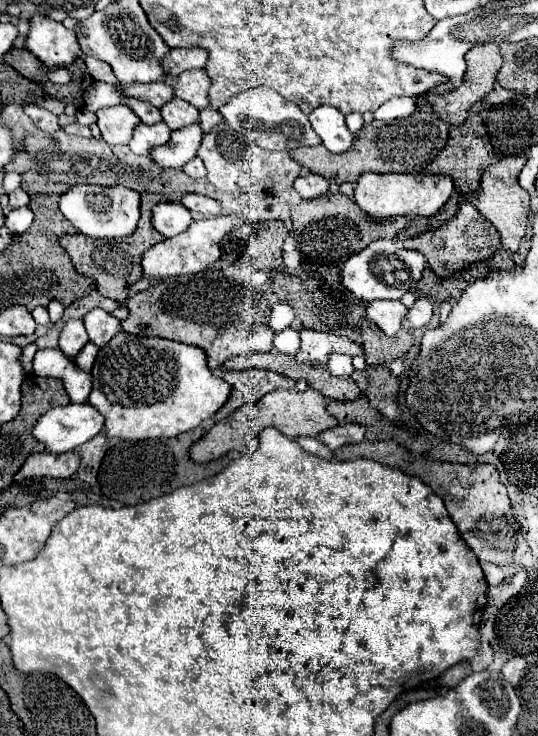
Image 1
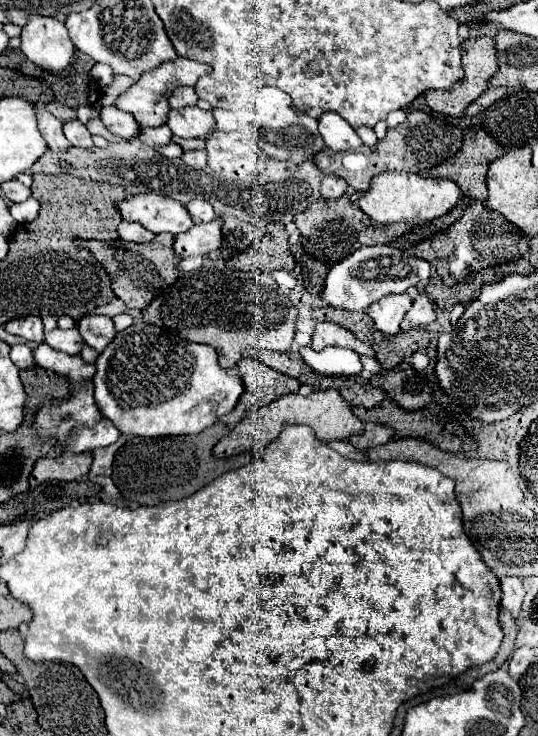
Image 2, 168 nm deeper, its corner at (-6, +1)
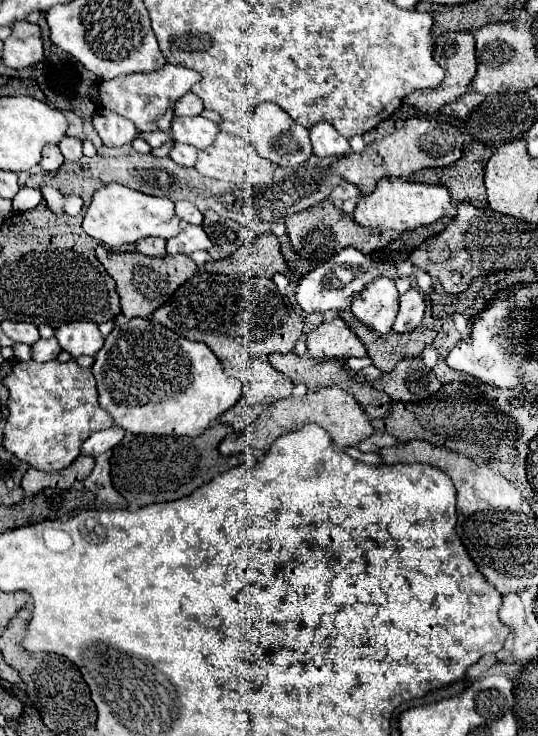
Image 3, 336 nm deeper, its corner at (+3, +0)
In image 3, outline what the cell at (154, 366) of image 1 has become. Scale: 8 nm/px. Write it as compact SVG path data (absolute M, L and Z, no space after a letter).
M125 318L117 322L105 346L99 350L93 364L97 380L99 404L111 414L115 424L133 434L173 434L173 436L201 436L209 424L227 412L243 394L243 384L229 376L217 356L201 342L187 340L173 330L145 318Z

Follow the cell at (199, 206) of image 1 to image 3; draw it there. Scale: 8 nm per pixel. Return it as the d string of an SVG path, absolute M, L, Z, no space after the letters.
M175 202L175 214L187 224L199 226L203 222L203 214L197 210L195 204L189 204L189 202Z

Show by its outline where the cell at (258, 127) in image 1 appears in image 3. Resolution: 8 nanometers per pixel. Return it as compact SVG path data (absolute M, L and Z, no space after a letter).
M259 104L255 114L245 120L247 126L247 140L253 144L257 154L271 160L277 166L297 166L303 164L311 156L311 140L309 130L299 126L295 120L291 120L281 108L275 104Z

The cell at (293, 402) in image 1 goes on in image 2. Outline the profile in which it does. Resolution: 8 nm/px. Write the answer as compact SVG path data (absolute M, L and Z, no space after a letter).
M336 389L316 391L308 397L302 397L298 393L290 393L290 395L284 395L276 401L272 401L270 405L260 407L258 411L252 411L250 415L246 415L226 437L222 437L216 443L214 457L226 459L226 457L244 453L248 449L264 449L280 433L282 425L286 425L286 423L312 427L316 437L322 443L328 443L328 441L334 441L334 439L346 439L348 435L354 435L354 433L364 429L364 423L356 415L352 415L350 403L346 399L342 399L342 395Z

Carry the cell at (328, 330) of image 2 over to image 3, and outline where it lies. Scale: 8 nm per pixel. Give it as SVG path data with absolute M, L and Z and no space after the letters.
M343 318L323 322L315 330L311 330L307 334L307 348L309 348L309 356L315 356L319 360L367 356L365 346L353 334L353 330L347 326Z

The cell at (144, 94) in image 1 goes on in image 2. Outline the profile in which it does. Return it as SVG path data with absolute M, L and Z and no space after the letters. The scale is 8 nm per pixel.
M176 87L170 95L170 107L172 109L180 109L186 105L196 105L198 97L194 93L194 87Z

